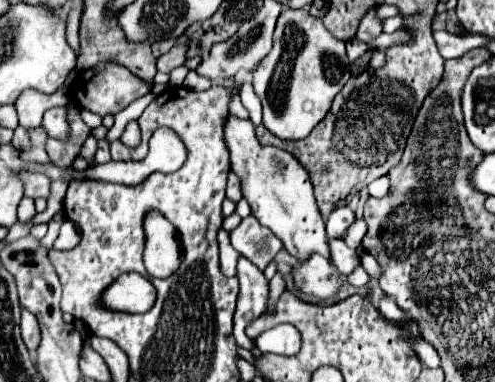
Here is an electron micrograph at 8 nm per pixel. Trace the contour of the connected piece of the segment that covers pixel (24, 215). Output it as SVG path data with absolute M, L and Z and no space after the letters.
M23 197L19 203L19 221L29 221L35 215L35 203L33 199Z

